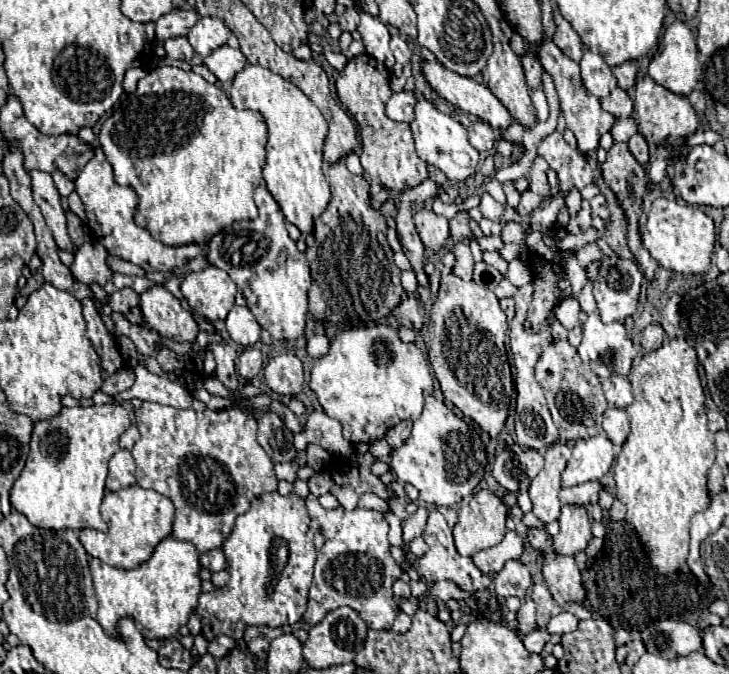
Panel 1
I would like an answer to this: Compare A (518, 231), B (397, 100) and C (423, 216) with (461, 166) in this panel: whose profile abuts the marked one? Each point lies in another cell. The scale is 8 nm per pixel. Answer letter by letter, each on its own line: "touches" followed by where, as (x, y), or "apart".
A: apart
B: touches (414, 110)
C: apart

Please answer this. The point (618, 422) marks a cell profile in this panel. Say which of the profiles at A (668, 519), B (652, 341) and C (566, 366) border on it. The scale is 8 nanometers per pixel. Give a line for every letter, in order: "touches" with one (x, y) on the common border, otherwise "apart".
A: touches (627, 436)
B: apart
C: touches (602, 419)

